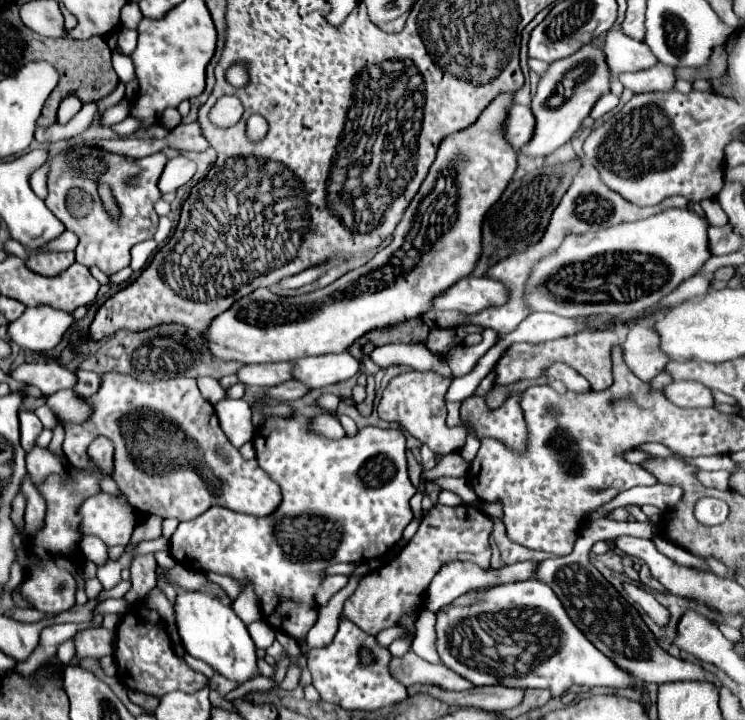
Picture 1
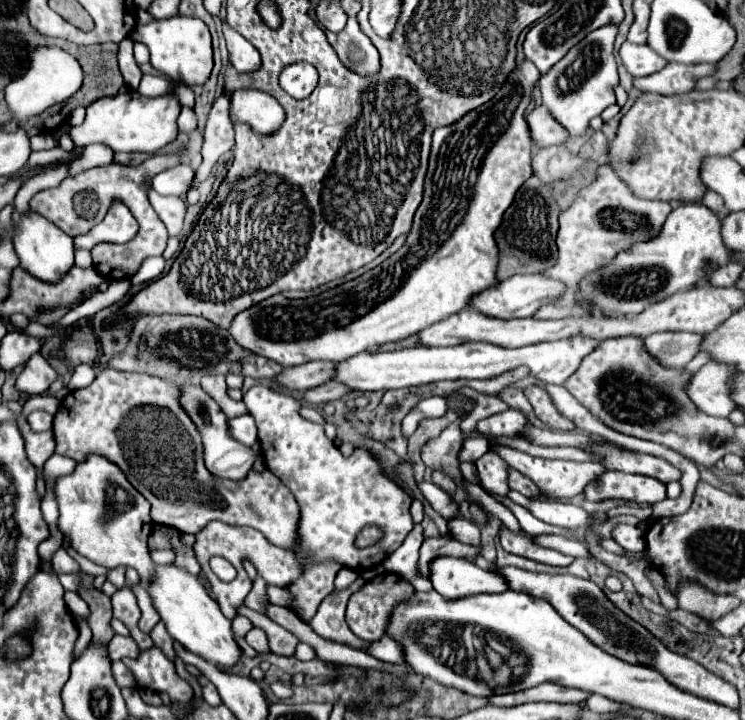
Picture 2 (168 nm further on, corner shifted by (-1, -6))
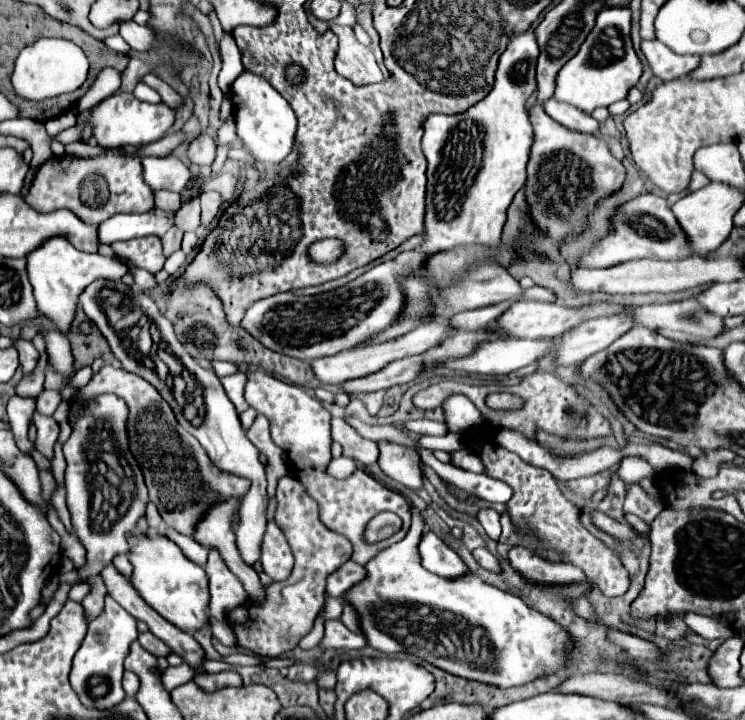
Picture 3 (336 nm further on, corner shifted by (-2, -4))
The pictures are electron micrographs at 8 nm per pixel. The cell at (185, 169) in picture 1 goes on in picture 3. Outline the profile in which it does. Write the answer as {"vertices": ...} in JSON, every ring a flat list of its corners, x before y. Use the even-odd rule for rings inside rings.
{"vertices":[[173,155,161,157,161,159,143,157,141,163,143,163,143,177,151,189,169,189,179,193,191,177,191,171,187,169,187,165]]}

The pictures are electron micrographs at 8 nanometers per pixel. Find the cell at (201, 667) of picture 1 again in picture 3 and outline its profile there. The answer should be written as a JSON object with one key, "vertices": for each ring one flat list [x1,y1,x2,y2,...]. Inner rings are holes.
{"vertices":[[183,663,179,667,167,667,167,671,161,675,161,681,163,681,163,687,167,691,171,691,181,683,191,681,193,675,195,675,195,669,191,669,187,663]]}

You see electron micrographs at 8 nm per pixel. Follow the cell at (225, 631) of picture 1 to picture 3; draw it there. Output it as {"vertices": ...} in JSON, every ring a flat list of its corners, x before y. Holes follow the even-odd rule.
{"vertices":[[163,535,133,537,129,555,129,561,133,563,133,587,161,617,185,633,209,629,209,581,203,567,189,561,181,549]]}

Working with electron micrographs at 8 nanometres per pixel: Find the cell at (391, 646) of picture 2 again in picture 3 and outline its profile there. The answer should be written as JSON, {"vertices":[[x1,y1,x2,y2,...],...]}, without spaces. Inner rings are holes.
{"vertices":[[339,619,325,621,327,631,319,643,321,649,363,649,367,647,367,639,359,633,351,633]]}

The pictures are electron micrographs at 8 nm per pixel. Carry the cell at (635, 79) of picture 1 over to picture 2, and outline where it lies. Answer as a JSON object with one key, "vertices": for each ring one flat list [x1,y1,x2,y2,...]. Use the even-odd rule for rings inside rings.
{"vertices":[[670,63,666,69,634,79,634,87,640,91,652,91,660,95,676,95,688,93,696,87,696,81,702,77,710,77,718,71,718,63,702,63,702,65,684,65,684,63]]}

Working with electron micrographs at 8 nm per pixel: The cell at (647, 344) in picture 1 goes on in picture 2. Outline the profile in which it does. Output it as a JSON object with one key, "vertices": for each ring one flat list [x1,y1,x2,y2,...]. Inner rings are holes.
{"vertices":[[664,331,646,337,646,349,658,357,664,367,684,367,692,361,692,357,700,351,702,335,688,333,688,331]]}

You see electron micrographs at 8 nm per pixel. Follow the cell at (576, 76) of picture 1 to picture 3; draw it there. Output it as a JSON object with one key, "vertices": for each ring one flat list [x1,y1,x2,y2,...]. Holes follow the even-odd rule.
{"vertices":[[603,9,597,15,593,31,579,47,573,59,563,65,555,77,553,99,569,103,583,113,593,113,597,107,607,107,619,99,625,99,627,91,641,77,641,61,637,59,631,45,631,11,625,9]]}

